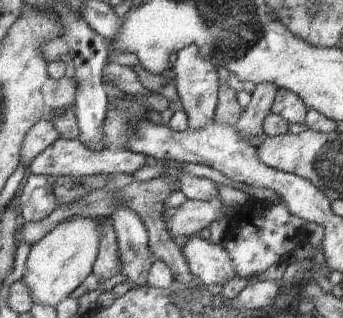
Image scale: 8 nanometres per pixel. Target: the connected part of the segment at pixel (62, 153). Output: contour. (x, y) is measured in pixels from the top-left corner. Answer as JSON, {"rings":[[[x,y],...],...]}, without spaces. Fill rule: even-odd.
{"rings":[[[58,138],[50,147],[39,153],[27,169],[30,170],[30,173],[39,176],[56,175],[78,178],[83,175],[96,175],[99,173],[133,174],[146,165],[146,156],[141,153],[124,148],[94,151],[89,150],[80,139]]]}

